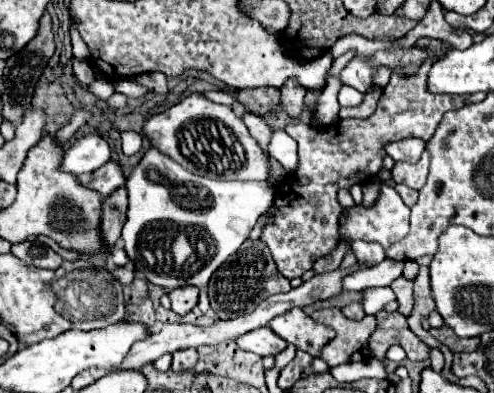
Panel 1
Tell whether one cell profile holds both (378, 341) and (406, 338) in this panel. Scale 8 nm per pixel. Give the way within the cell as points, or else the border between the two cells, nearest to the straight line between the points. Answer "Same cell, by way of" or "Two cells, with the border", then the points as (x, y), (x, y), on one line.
Same cell, by way of (391, 332)

